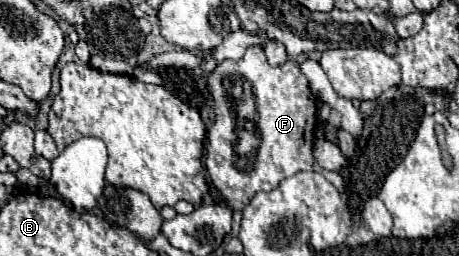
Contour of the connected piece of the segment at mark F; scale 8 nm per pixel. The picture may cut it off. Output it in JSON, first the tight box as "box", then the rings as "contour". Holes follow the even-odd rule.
{"box":[206,46,320,210],"contour":[[[250,46],[240,60],[220,62],[208,76],[208,90],[214,96],[214,122],[208,128],[208,146],[206,146],[206,170],[210,174],[212,184],[224,196],[232,210],[244,210],[246,204],[254,198],[256,192],[270,192],[278,188],[284,178],[294,176],[302,170],[320,170],[312,156],[314,130],[316,130],[316,98],[308,88],[306,76],[300,72],[296,62],[286,62],[282,66],[270,66],[264,52],[258,46]],[[228,76],[240,76],[252,84],[254,102],[256,102],[256,126],[260,132],[260,148],[258,158],[254,160],[252,170],[236,168],[236,152],[234,142],[236,124],[230,108],[230,100],[224,88],[224,80]]]}

